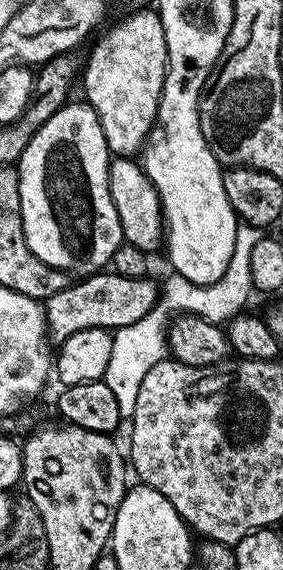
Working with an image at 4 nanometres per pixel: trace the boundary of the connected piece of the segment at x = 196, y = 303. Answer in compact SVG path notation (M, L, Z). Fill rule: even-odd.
M239 224L231 262L228 263L227 270L216 283L198 285L192 283L191 280L185 280L176 272L171 272L159 286L158 301L152 311L144 315L144 318L138 319L136 323L130 323L113 332L112 354L103 380L111 388L124 419L134 416L136 400L144 376L148 375L156 363L167 358L169 326L173 318L189 315L222 325L245 310L247 306L245 304L254 291L250 275L250 256L252 249L263 236L263 230L251 225Z

